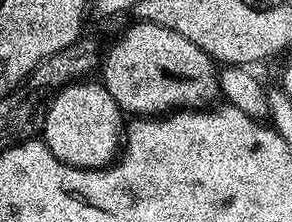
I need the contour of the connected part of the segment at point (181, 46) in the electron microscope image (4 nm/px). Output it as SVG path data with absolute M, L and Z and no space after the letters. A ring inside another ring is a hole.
M138 20L137 25L133 25L125 34L122 35L121 41L117 42L109 51L109 54L106 55L105 59L103 57L103 65L105 61L105 78L103 78L103 84L105 89L112 95L115 99L115 103L119 108L124 111L126 114L137 113L138 118L141 119L153 119L158 115L169 115L174 111L201 111L206 107L212 106L213 100L219 97L219 88L218 88L218 78L219 78L219 69L215 64L213 58L209 57L201 50L199 47L195 47L195 43L191 43L191 39L183 39L183 35L179 35L175 31L171 31L167 27L159 27L155 23L150 21Z

